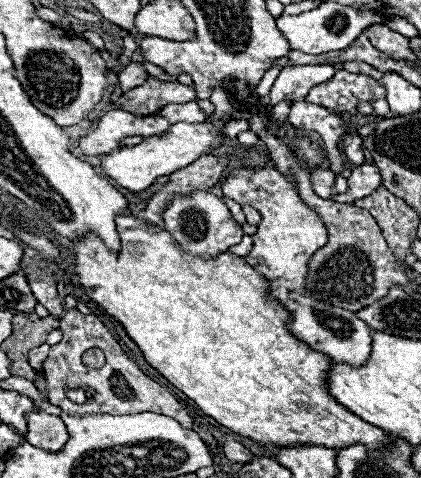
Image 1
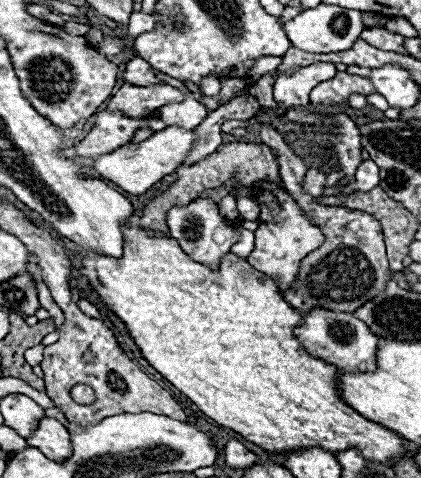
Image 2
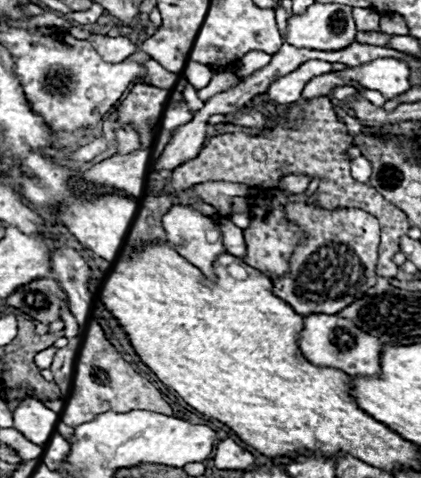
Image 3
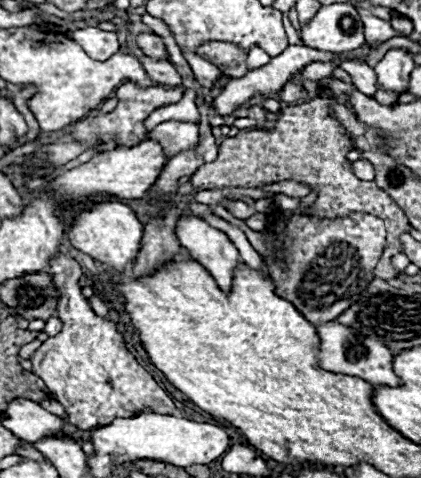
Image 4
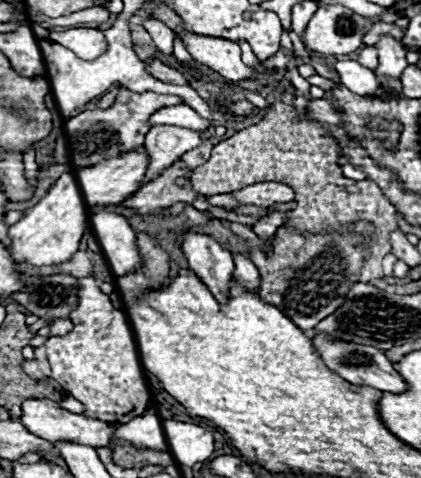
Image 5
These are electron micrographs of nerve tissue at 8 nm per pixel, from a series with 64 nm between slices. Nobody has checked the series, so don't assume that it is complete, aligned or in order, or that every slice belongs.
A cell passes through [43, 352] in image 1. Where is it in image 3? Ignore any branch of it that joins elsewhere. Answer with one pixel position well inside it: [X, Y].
[44, 360]

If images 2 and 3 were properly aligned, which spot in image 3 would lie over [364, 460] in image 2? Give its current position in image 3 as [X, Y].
[359, 458]

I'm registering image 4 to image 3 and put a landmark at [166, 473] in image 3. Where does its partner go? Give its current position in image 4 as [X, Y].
[175, 476]

